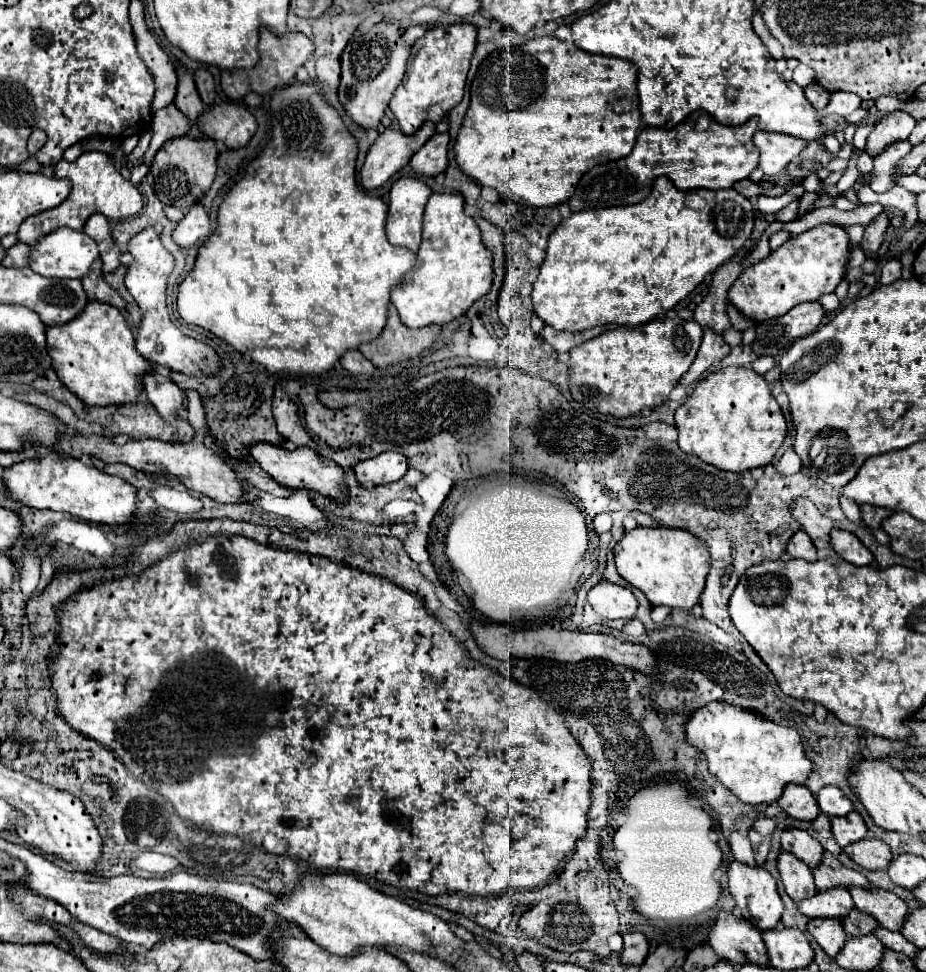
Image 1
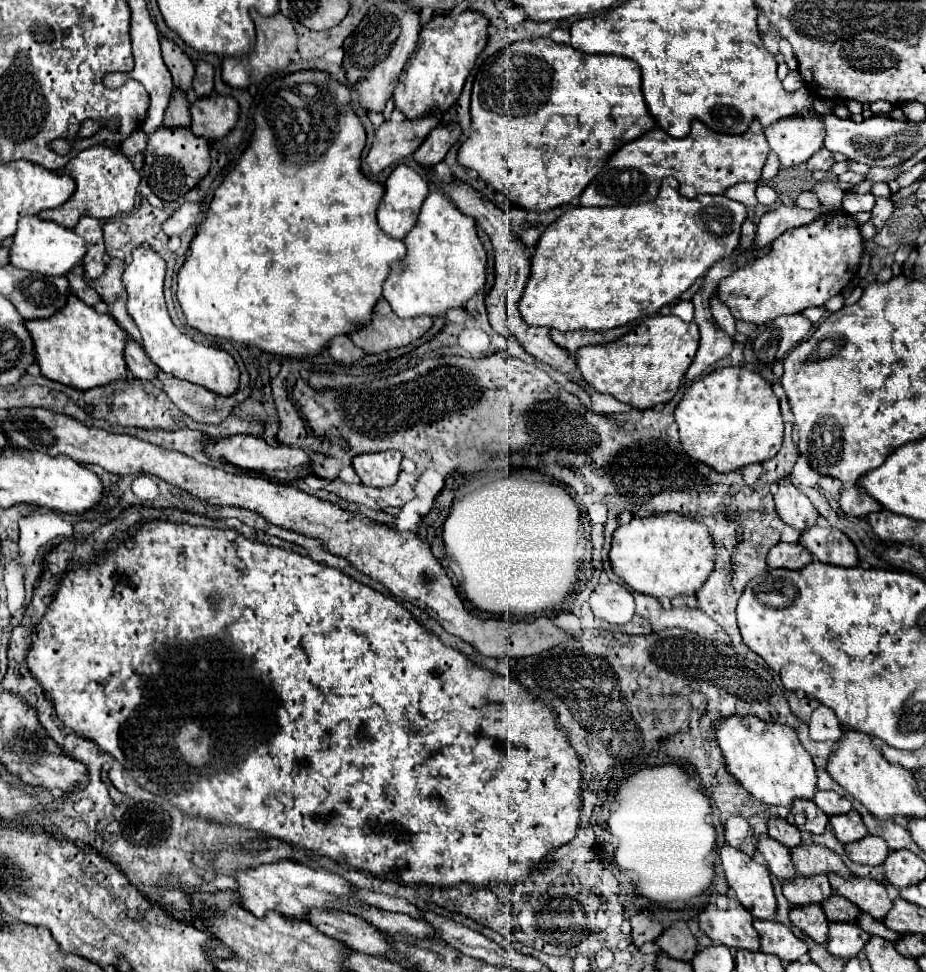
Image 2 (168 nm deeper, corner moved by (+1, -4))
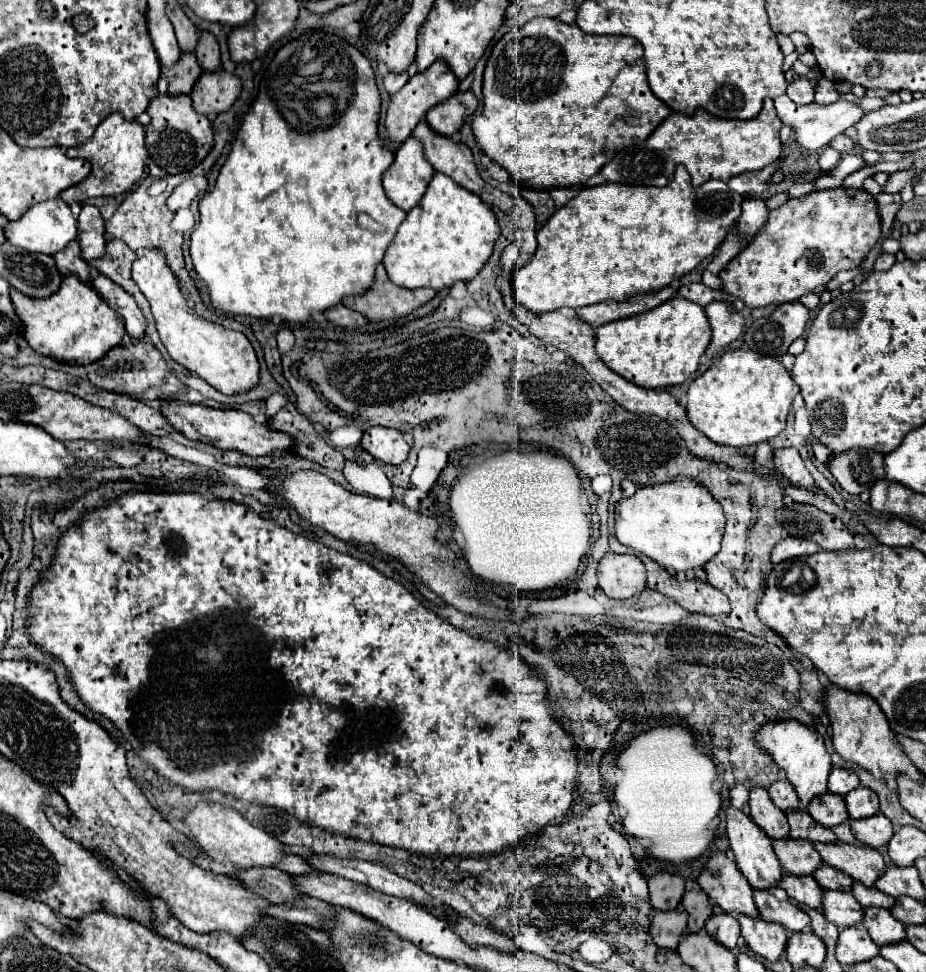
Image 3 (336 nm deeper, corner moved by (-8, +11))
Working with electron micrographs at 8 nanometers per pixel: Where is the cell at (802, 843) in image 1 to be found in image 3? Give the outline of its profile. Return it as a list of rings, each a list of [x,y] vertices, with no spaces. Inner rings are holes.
[[[784,779],[784,781],[774,781],[770,787],[768,787],[768,793],[770,793],[770,799],[772,803],[782,809],[784,813],[790,811],[790,809],[800,809],[800,801],[798,801],[798,795],[794,793],[794,787]]]

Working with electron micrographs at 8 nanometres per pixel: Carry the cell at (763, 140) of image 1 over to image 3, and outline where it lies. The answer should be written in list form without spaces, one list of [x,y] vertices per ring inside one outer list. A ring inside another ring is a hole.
[[[785,94],[774,99],[774,107],[776,107],[776,113],[778,113],[780,121],[794,131],[796,143],[802,149],[810,149],[810,151],[826,147],[836,135],[844,133],[848,127],[854,125],[854,121],[858,121],[858,117],[864,115],[864,111],[858,105],[854,105],[854,103],[846,101],[846,99],[840,99],[836,103],[830,103],[830,105],[820,105],[816,101],[812,101],[808,105],[798,105]]]

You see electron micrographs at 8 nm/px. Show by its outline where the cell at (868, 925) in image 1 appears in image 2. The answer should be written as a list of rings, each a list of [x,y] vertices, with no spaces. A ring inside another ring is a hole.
[[[833,894],[829,900],[825,900],[825,904],[821,904],[825,916],[831,920],[831,922],[855,922],[857,914],[859,914],[859,908],[845,900],[843,896],[837,896]]]

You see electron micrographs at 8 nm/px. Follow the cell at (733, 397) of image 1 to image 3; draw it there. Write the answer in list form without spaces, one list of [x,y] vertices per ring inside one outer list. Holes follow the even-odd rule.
[[[734,349],[726,351],[710,369],[706,369],[700,377],[696,377],[690,387],[688,387],[688,419],[690,423],[704,433],[710,441],[718,445],[728,445],[728,447],[750,447],[758,445],[764,441],[770,441],[772,437],[780,435],[786,427],[788,411],[790,405],[798,393],[798,385],[792,381],[790,373],[784,369],[784,365],[776,359],[762,357],[754,351],[744,351],[744,349]]]

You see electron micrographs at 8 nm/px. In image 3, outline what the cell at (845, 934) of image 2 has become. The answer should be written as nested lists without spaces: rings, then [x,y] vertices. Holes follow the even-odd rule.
[[[824,891],[824,917],[832,921],[838,929],[854,927],[862,921],[864,909],[858,905],[852,893],[838,893],[838,891]]]

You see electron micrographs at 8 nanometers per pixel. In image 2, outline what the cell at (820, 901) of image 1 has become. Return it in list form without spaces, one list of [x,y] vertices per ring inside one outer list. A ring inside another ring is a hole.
[[[825,874],[817,876],[795,876],[793,880],[783,882],[783,896],[789,904],[819,904],[833,894],[833,888],[827,882]]]

